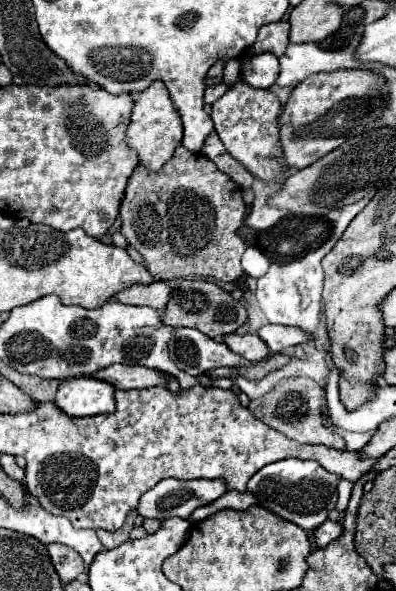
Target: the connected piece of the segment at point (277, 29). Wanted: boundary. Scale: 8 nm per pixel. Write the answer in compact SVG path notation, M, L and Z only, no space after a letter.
M275 21L269 25L263 25L259 29L257 41L253 43L255 53L273 53L275 57L281 57L283 51L289 45L289 21Z

